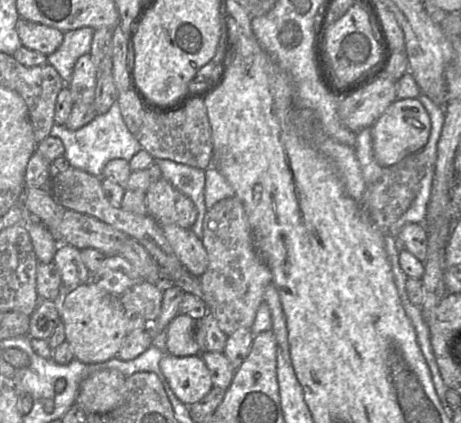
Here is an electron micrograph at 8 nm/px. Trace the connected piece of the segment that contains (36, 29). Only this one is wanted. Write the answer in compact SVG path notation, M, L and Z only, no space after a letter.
M19 17L16 31L23 46L50 55L63 42L64 32L44 24Z

